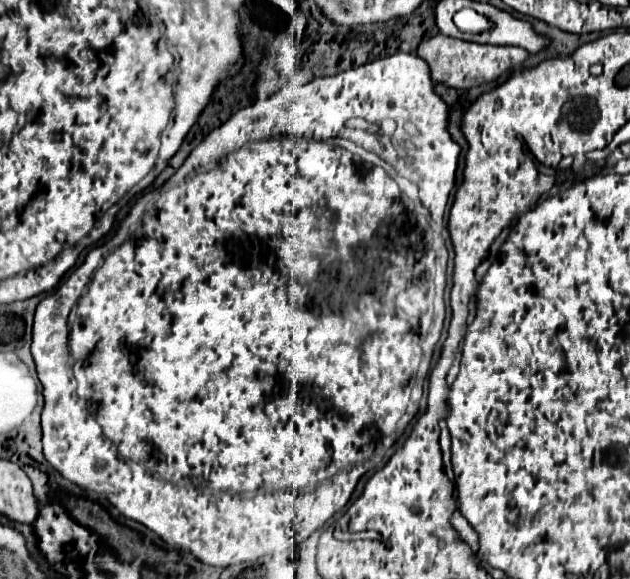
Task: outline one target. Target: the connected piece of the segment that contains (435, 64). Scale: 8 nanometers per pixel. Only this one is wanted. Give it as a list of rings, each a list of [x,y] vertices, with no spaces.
[[[433,36],[429,40],[423,40],[417,48],[417,56],[421,56],[429,68],[431,78],[435,82],[443,82],[453,88],[471,88],[485,82],[495,82],[499,76],[509,74],[525,64],[525,60],[531,56],[527,50],[519,46],[493,46],[493,44],[477,44],[477,42],[465,42],[449,36]]]

